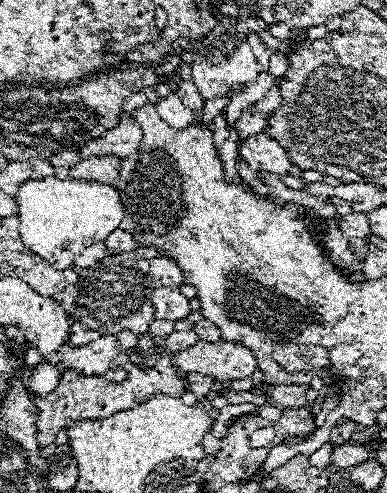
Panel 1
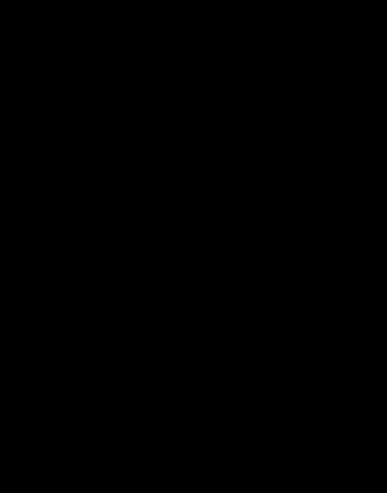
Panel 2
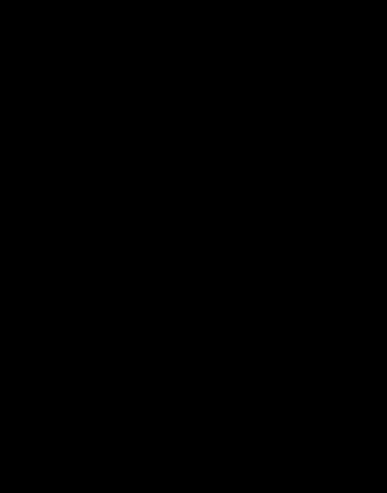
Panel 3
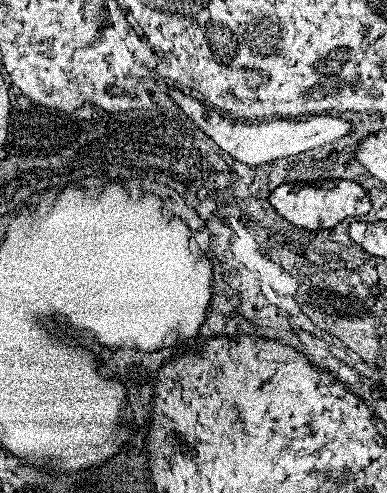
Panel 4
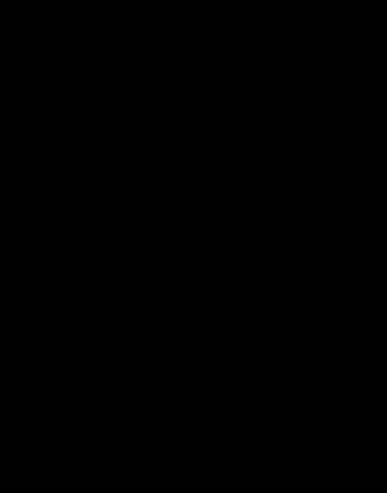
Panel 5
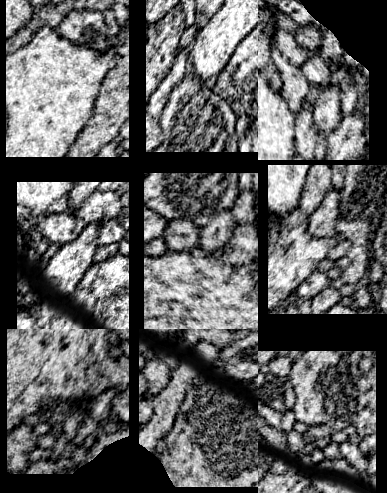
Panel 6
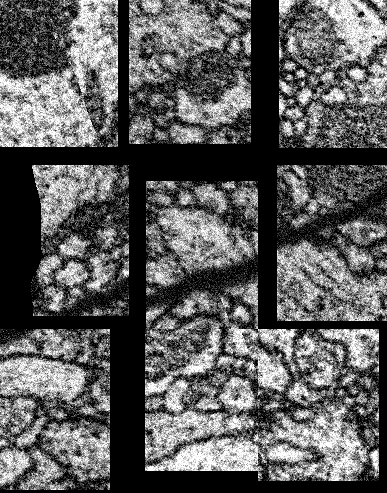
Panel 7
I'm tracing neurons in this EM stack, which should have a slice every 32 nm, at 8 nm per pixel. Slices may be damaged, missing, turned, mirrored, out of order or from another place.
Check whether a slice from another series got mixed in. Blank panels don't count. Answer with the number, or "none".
4

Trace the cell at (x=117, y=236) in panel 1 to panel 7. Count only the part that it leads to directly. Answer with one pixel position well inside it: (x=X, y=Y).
(x=166, y=325)

